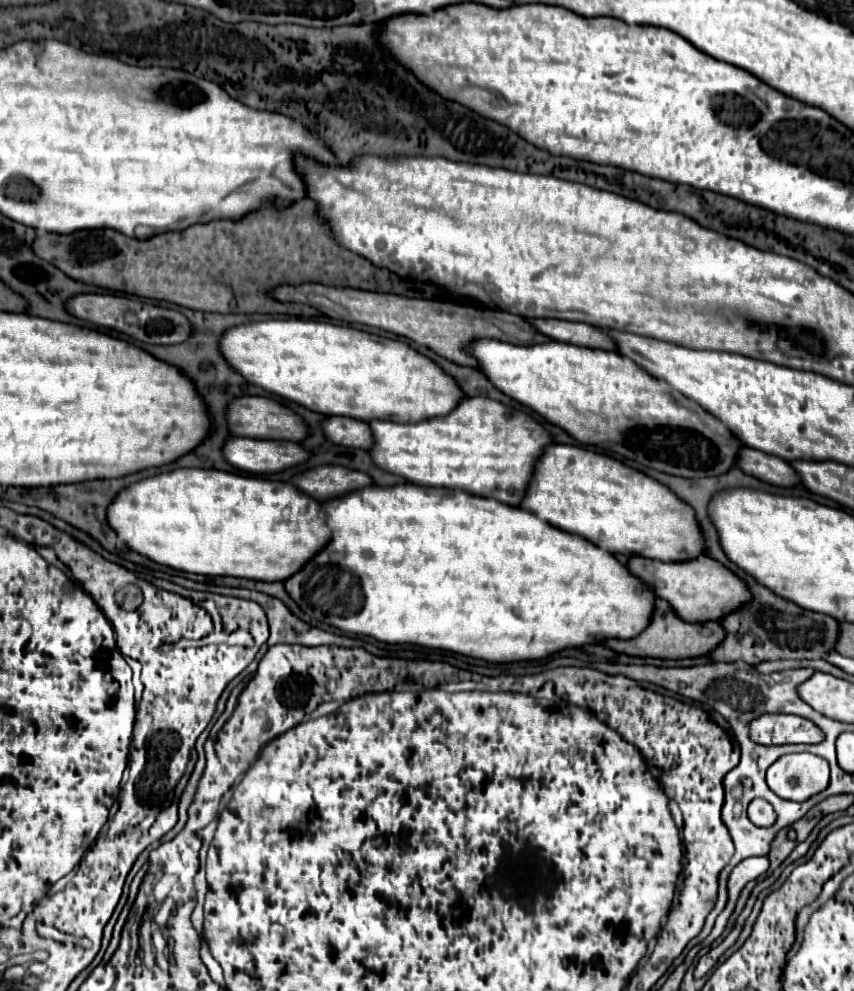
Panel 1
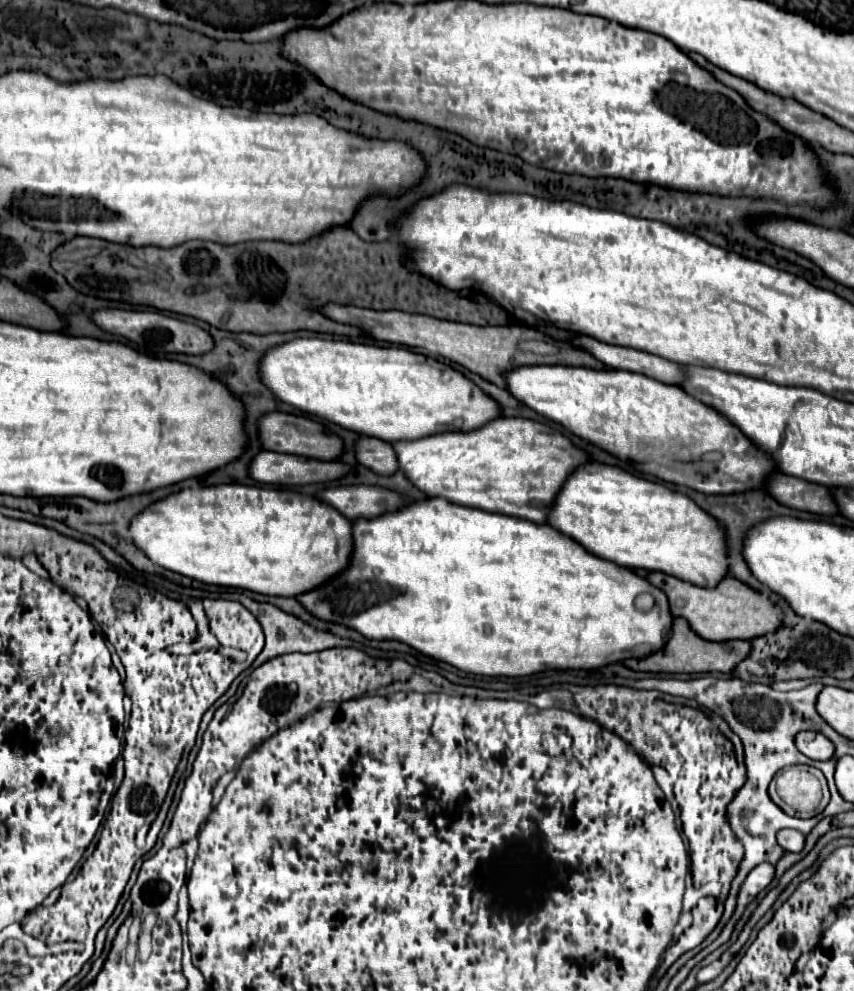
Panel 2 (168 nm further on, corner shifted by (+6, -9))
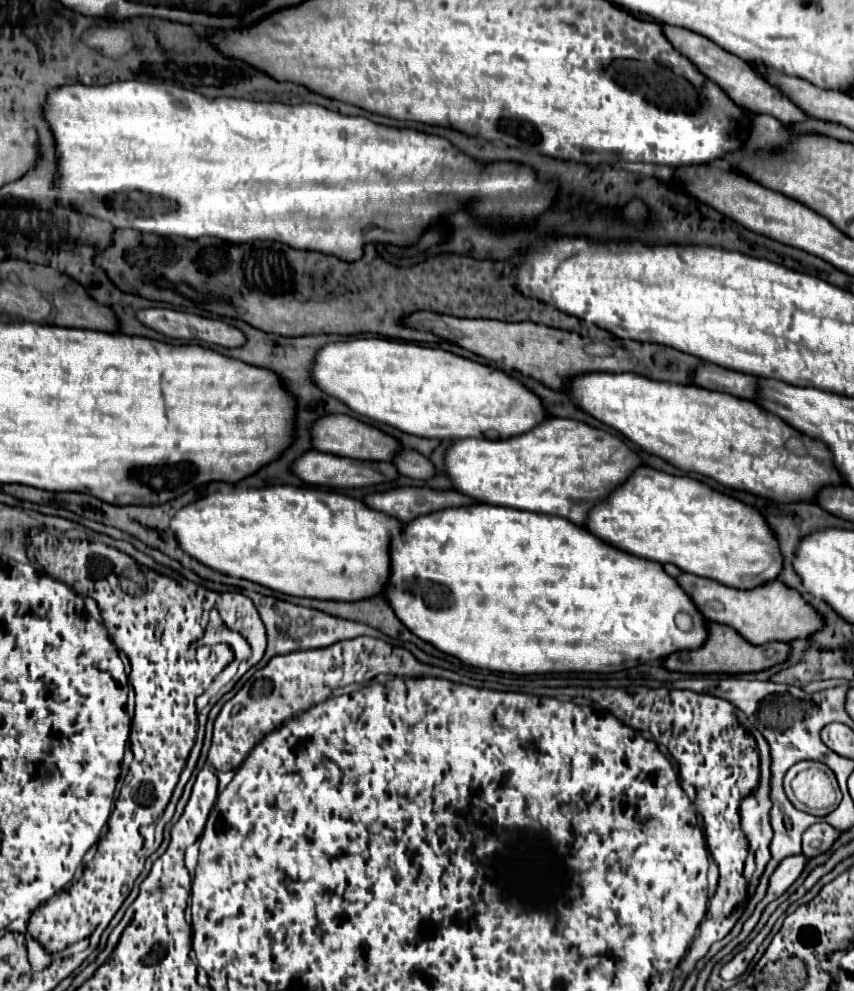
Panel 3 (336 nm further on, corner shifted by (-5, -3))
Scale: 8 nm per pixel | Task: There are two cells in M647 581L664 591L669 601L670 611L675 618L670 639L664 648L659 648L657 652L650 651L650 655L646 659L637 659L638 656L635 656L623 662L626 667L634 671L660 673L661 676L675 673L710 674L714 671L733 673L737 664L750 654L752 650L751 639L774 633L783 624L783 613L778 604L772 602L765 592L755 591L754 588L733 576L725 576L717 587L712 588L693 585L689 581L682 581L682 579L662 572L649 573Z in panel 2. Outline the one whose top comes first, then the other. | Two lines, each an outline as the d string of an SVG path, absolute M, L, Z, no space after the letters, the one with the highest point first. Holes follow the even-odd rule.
M662 572L649 573L647 581L664 591L675 618L686 619L693 631L708 641L751 641L774 633L783 624L783 613L778 604L772 602L765 592L755 591L733 576L725 576L717 587L712 588L693 585L689 581L682 581Z
M678 617L674 618L672 625L672 632L670 639L665 644L664 648L659 648L657 652L650 651L646 659L637 659L638 656L625 660L623 663L626 667L638 672L649 672L649 673L660 673L661 676L668 676L675 673L700 673L710 674L711 672L717 671L718 673L733 673L737 664L742 662L748 657L752 650L751 641L745 640L733 640L724 642L708 641L702 639L701 635L698 635L686 619Z

